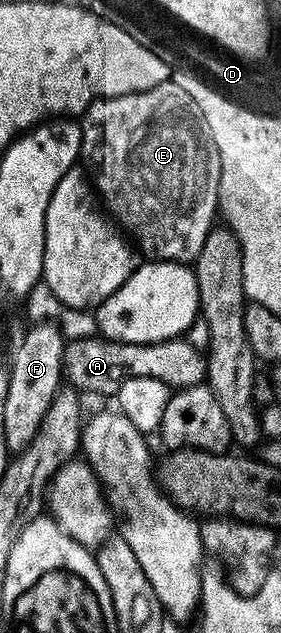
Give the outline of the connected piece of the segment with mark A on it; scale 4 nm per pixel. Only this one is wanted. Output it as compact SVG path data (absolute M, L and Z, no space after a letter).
M90 336L84 339L67 341L62 356L62 369L65 381L81 393L102 394L104 396L117 395L120 384L132 376L151 376L162 380L171 389L182 389L188 386L199 385L207 377L207 359L187 339L170 339L168 341L153 342L152 344L128 344L127 342L112 341L101 336Z

